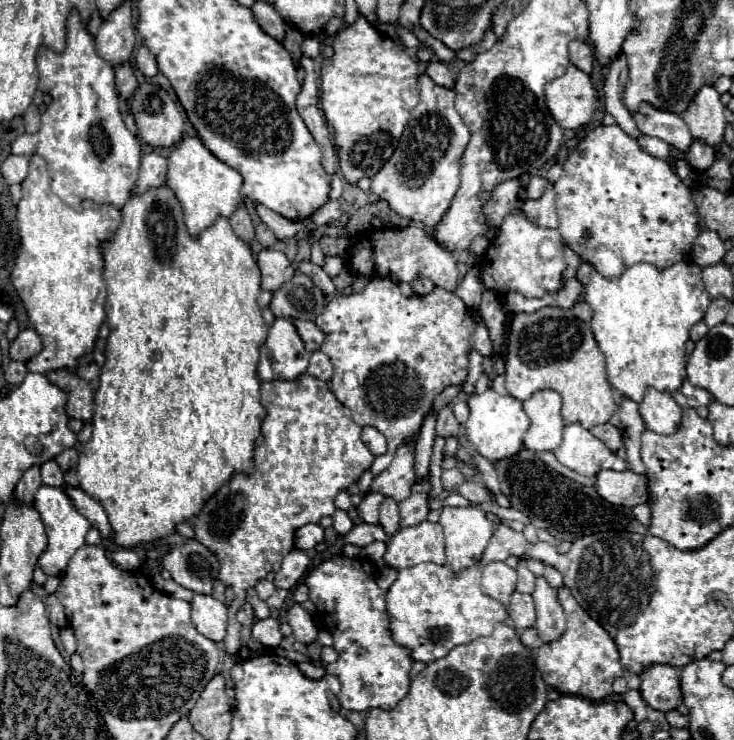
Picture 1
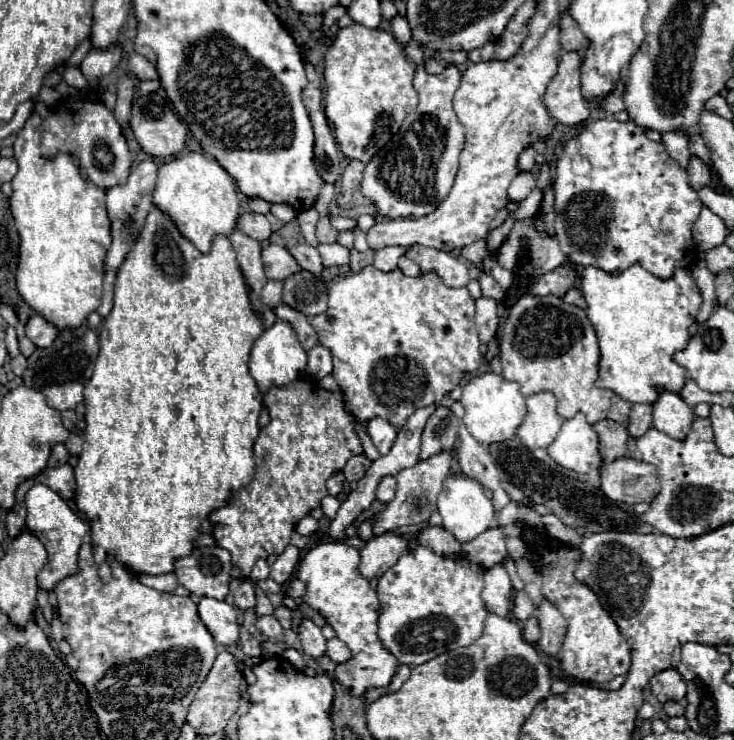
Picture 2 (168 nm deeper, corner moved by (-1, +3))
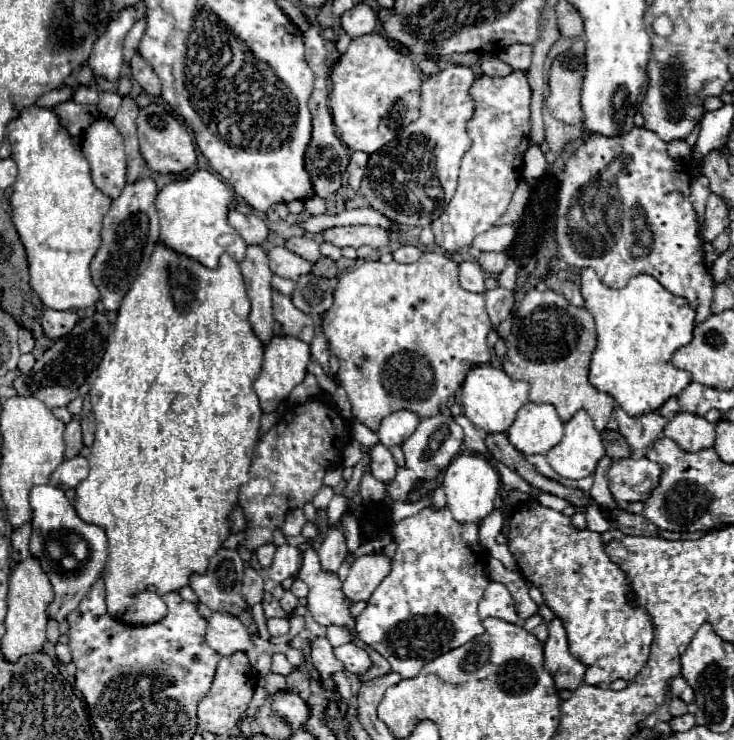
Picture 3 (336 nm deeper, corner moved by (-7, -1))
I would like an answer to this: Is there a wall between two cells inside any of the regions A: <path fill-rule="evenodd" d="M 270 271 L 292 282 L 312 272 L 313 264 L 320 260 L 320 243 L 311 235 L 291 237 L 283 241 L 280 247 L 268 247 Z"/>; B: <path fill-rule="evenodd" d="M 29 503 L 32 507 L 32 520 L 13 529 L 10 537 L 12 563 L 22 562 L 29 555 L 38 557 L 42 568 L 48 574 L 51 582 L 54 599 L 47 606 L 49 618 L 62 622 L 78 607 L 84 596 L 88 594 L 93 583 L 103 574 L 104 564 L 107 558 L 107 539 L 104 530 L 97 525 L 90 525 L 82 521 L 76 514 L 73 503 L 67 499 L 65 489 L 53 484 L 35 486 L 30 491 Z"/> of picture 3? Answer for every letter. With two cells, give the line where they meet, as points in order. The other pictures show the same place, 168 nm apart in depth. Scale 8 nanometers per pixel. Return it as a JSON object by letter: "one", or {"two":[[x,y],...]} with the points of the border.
{"A":{"two":[[283,243],[289,250],[299,254],[312,264]]},"B":{"two":[[31,521],[32,530],[28,539],[28,550],[31,554]]}}

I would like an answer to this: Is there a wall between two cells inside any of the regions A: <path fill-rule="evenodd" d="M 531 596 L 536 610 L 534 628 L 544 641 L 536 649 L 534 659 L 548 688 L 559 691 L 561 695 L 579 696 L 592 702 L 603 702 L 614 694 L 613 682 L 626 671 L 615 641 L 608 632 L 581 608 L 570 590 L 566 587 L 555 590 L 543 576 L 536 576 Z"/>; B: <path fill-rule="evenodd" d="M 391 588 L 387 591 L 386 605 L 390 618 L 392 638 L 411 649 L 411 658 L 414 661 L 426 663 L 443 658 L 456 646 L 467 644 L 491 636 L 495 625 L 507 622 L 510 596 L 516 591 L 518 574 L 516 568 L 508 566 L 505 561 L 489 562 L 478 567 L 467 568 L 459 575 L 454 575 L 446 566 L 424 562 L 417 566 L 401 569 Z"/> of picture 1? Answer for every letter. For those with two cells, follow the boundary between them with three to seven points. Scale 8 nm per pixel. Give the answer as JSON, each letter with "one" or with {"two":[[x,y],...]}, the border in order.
{"A":{"two":[[558,590],[558,601],[565,616],[565,629],[559,637],[544,643]]},"B":{"two":[[480,566],[481,578],[479,580],[479,587],[487,595],[500,601],[506,608]]}}

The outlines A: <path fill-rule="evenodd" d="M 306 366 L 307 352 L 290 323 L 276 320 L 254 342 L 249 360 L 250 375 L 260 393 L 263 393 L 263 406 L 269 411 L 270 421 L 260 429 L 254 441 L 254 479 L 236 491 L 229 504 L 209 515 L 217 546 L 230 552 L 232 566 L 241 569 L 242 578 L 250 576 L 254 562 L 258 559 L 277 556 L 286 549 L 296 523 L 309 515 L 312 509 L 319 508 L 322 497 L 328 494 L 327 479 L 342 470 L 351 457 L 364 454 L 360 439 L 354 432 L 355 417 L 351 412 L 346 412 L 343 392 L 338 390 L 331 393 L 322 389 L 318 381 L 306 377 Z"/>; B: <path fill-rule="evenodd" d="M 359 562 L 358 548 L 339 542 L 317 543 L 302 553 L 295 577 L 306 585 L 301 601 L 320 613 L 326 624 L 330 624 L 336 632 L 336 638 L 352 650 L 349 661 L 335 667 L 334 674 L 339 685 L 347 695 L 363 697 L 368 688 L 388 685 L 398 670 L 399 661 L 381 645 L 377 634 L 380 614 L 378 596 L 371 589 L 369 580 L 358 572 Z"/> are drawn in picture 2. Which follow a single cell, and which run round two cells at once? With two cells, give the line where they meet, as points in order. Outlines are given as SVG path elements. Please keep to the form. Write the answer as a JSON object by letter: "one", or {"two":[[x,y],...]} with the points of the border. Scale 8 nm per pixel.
{"A":{"two":[[305,377],[296,378],[284,386],[274,386],[263,394]]},"B":"one"}

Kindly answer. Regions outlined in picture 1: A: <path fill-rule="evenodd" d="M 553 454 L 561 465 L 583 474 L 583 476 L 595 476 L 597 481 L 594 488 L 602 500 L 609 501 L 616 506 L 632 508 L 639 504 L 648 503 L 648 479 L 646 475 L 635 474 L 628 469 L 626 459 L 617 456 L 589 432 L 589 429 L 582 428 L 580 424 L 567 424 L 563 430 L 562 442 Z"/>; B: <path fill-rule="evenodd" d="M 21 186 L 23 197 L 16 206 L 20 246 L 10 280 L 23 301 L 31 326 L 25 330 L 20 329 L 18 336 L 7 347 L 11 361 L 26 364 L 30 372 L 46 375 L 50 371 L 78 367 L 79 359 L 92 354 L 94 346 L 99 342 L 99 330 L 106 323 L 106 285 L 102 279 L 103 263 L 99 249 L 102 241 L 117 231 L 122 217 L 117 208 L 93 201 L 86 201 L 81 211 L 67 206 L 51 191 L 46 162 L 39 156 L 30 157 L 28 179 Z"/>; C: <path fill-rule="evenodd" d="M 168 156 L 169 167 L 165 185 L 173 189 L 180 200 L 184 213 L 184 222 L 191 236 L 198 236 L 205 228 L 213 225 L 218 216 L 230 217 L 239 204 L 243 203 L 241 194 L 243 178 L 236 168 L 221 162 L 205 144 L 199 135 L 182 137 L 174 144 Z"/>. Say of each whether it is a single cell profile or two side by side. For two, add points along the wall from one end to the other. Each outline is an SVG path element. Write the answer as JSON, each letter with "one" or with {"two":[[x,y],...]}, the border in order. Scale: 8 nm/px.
{"A":{"two":[[628,469],[619,471],[602,469],[597,474]]},"B":{"two":[[30,326],[40,338],[41,346],[27,364]]},"C":"one"}

